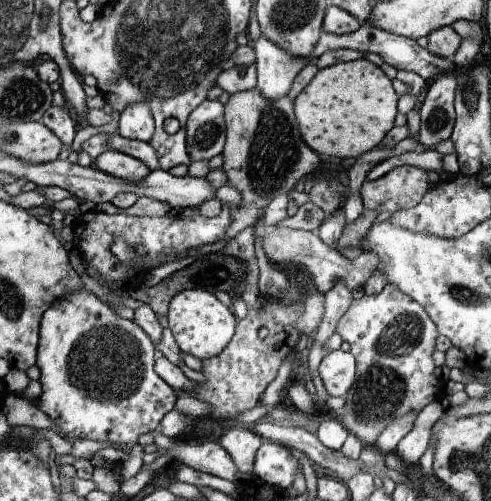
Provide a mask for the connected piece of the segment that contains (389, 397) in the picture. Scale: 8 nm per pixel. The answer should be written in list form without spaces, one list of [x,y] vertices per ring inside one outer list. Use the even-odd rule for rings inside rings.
[[[387,285],[376,295],[362,296],[353,299],[352,305],[340,317],[336,325],[336,333],[341,335],[343,341],[350,343],[352,355],[357,363],[356,377],[352,388],[344,397],[344,407],[335,414],[339,423],[360,442],[366,446],[374,446],[381,434],[394,419],[404,417],[411,411],[420,411],[429,405],[438,395],[443,394],[445,383],[434,373],[436,363],[432,353],[438,339],[437,325],[430,319],[426,309],[414,301],[398,287]]]

